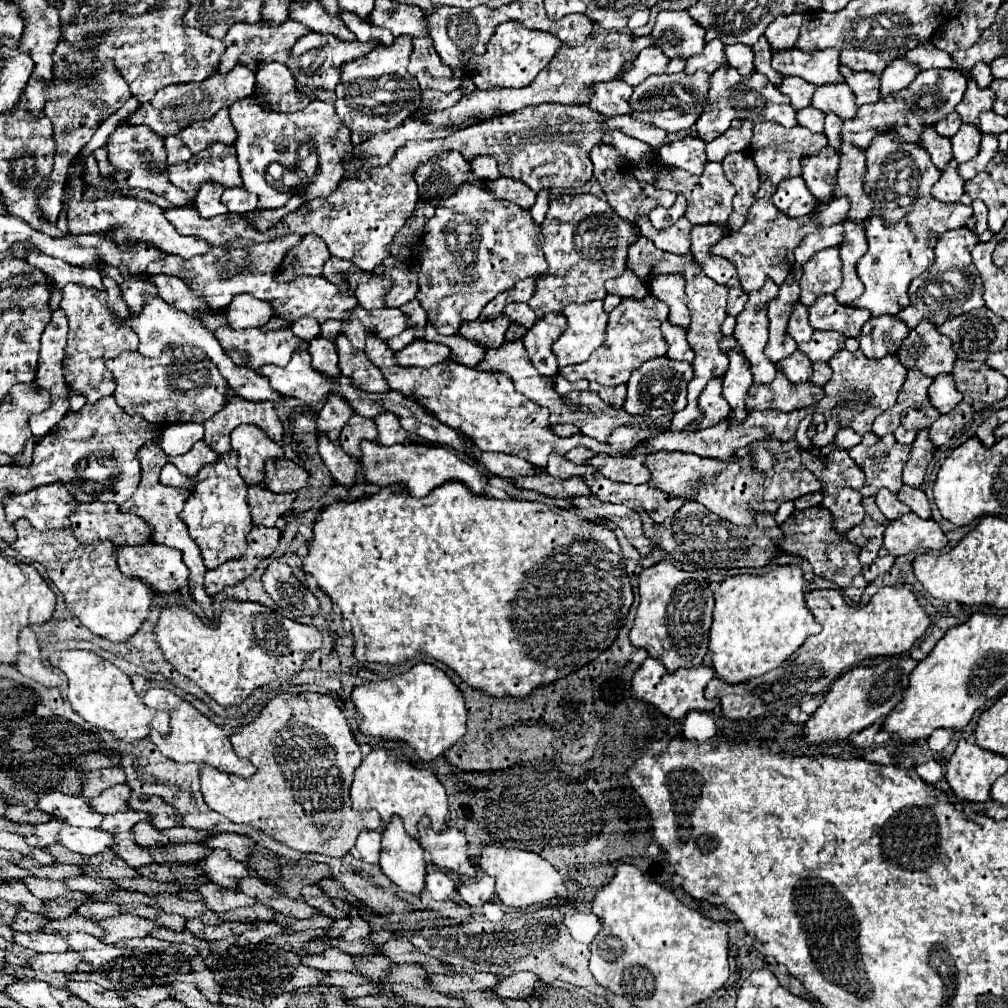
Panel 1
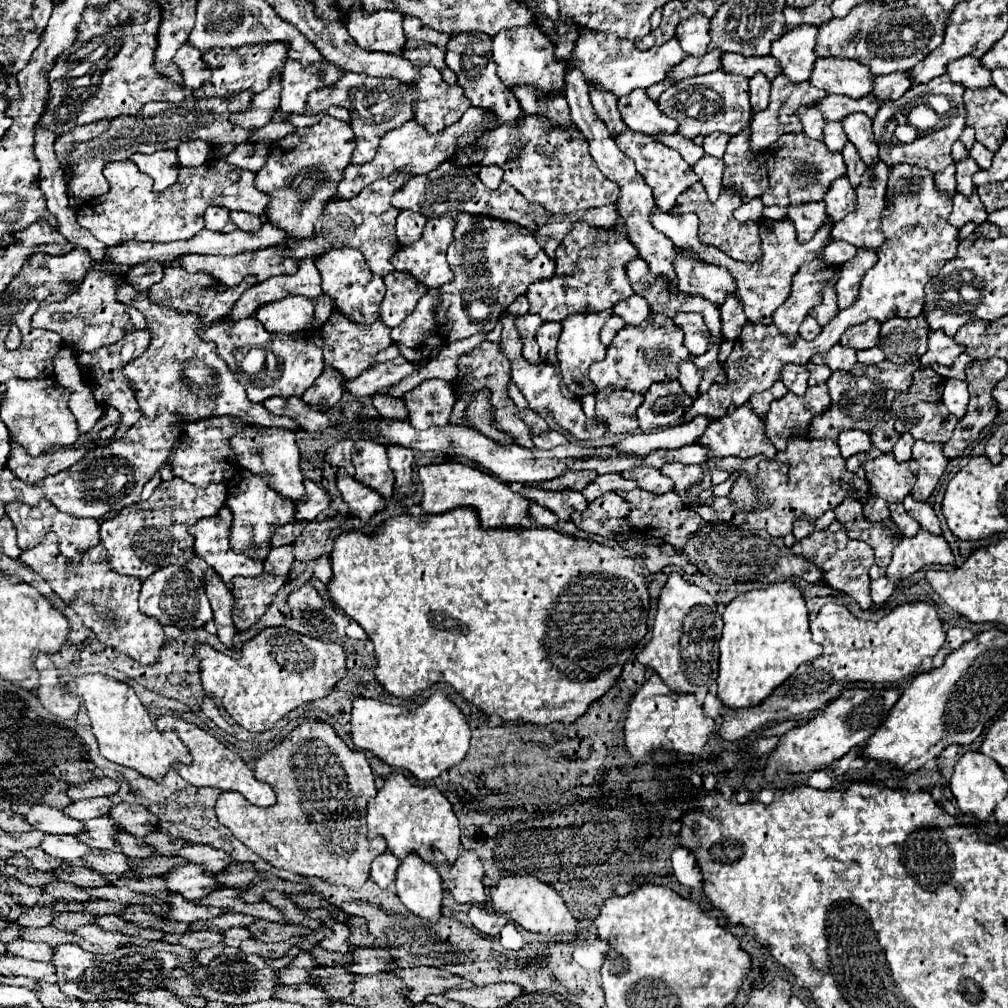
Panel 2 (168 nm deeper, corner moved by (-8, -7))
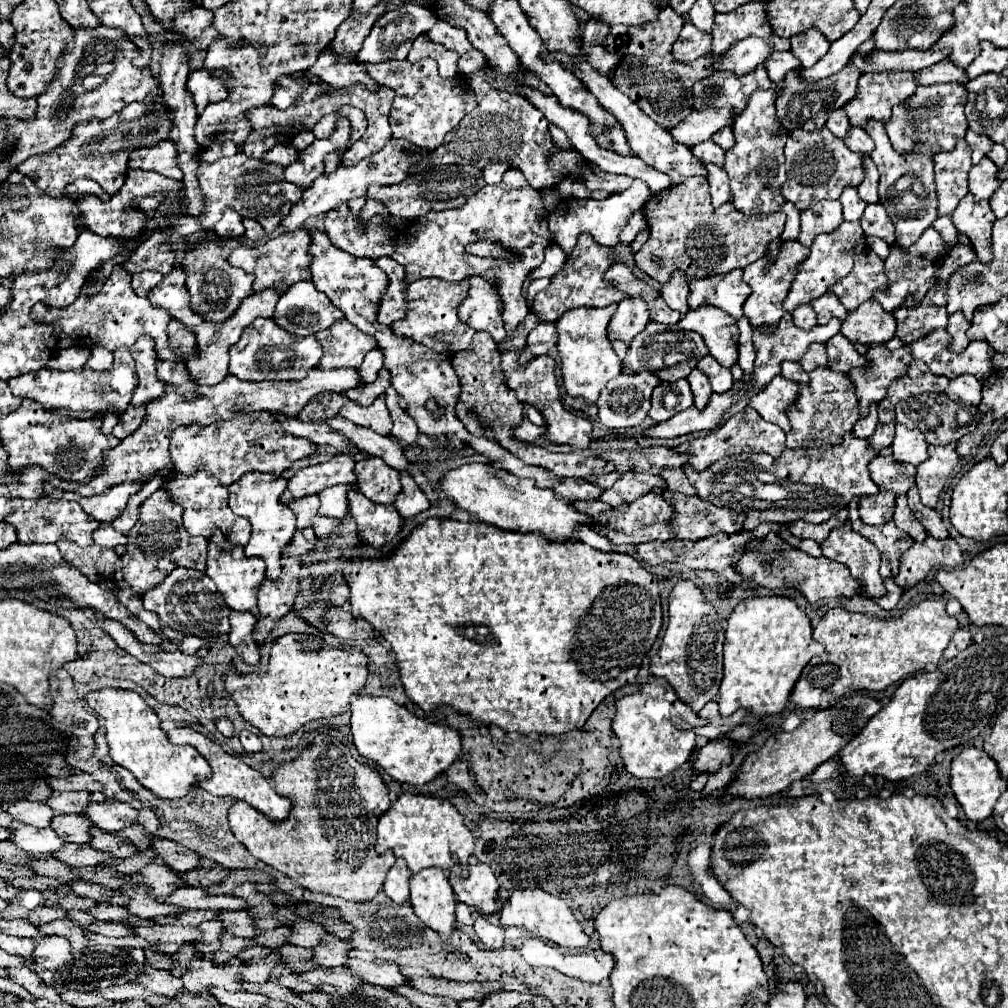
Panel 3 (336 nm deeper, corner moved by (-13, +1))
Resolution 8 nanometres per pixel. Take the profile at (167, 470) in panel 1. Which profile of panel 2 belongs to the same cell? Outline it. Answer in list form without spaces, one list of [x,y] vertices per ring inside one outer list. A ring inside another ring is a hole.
[[[181,478],[161,482],[149,500],[137,502],[129,508],[123,508],[119,514],[101,520],[101,544],[107,550],[107,562],[117,574],[137,576],[145,580],[149,572],[165,564],[185,564],[193,550],[193,536],[187,532],[203,516],[213,516],[225,504],[227,486],[209,484],[207,488],[197,488]],[[113,558],[119,558],[119,566],[113,566]]]

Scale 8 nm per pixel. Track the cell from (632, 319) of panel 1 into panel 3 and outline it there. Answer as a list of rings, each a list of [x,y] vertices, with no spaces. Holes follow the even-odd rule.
[[[650,322],[644,332],[640,332],[628,348],[626,362],[634,372],[652,372],[664,382],[676,382],[680,378],[688,378],[688,374],[696,368],[698,360],[708,354],[708,346],[704,344],[702,336],[696,332],[684,332],[674,326]]]

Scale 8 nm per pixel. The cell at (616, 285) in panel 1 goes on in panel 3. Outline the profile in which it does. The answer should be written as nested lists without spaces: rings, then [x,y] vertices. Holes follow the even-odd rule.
[[[622,300],[618,304],[616,314],[608,324],[608,340],[610,342],[632,342],[636,334],[640,334],[648,324],[648,308],[644,300]]]

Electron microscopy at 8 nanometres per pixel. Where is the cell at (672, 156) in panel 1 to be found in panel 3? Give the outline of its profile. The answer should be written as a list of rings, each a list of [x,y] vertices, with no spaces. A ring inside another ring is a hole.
[[[706,164],[708,170],[708,182],[710,182],[710,194],[712,194],[712,206],[718,208],[732,200],[730,184],[724,168],[718,168],[716,164]]]

